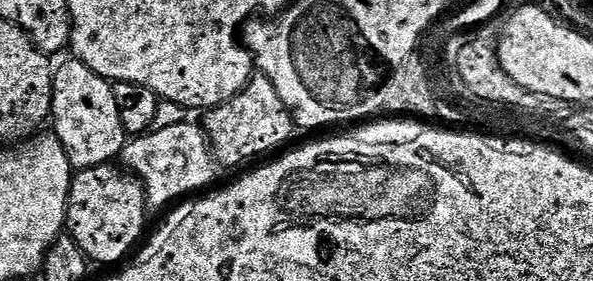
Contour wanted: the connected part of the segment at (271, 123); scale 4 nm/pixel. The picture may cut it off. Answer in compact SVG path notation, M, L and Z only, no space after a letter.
M255 73L251 80L242 87L237 94L229 101L221 105L210 108L206 112L207 120L202 120L201 126L207 132L207 142L211 144L211 154L215 157L215 162L220 168L239 167L242 163L247 163L250 159L255 159L258 155L263 155L266 151L278 152L282 143L287 143L291 139L291 134L297 131L295 121L285 109L281 97L277 97L277 89L273 89L273 81L269 77Z

